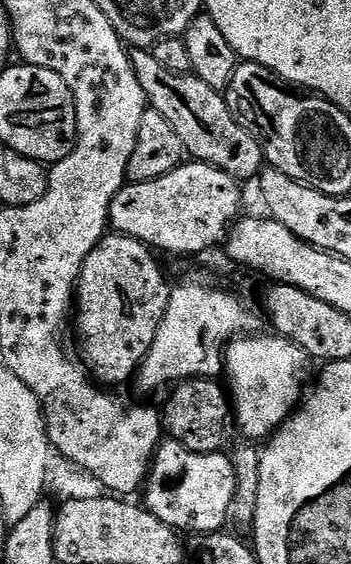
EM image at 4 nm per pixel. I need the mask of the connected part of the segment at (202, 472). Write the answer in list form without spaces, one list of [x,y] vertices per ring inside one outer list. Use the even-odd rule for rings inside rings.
[[[165,440],[153,456],[143,487],[143,506],[178,532],[194,530],[197,536],[216,534],[226,529],[225,521],[230,521],[229,509],[236,487],[237,477],[228,453],[193,454],[181,442]]]

